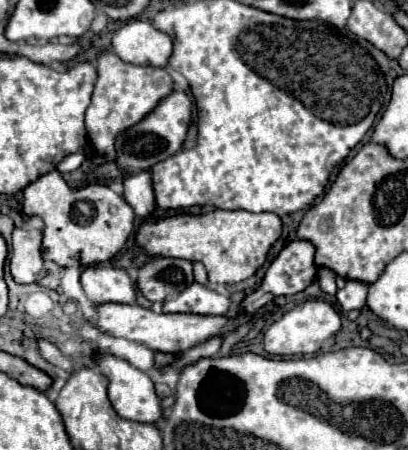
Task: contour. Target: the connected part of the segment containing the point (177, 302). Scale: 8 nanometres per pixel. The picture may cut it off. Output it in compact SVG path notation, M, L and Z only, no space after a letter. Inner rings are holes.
M191 283L175 299L163 303L163 313L197 313L197 315L225 315L229 313L231 297L207 289L201 283Z

